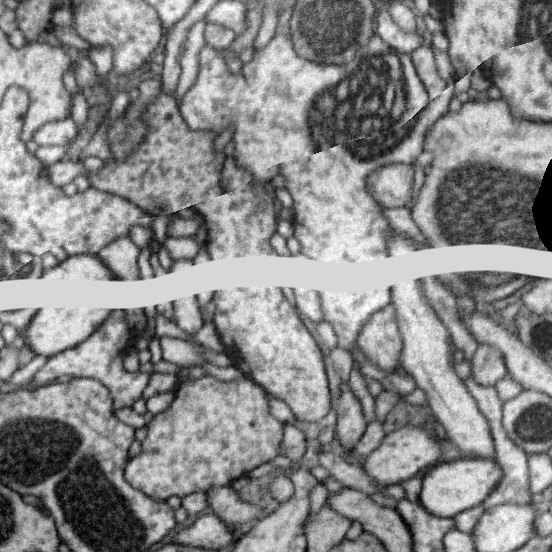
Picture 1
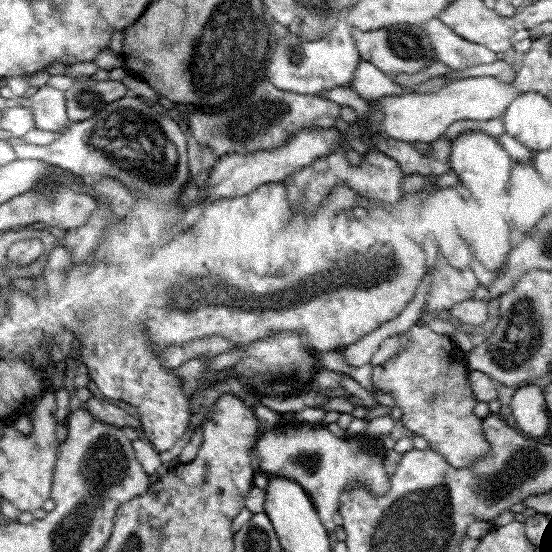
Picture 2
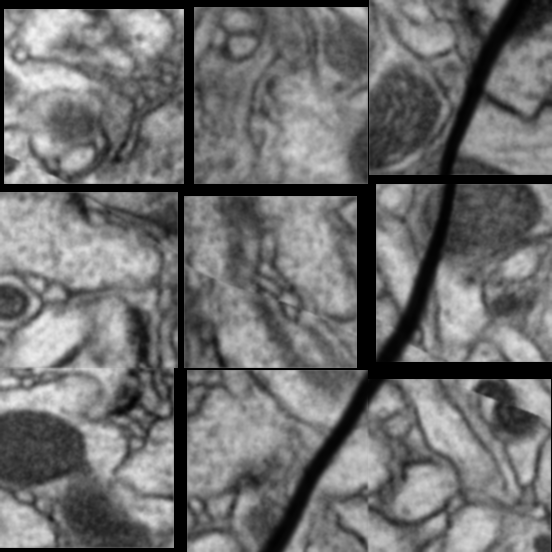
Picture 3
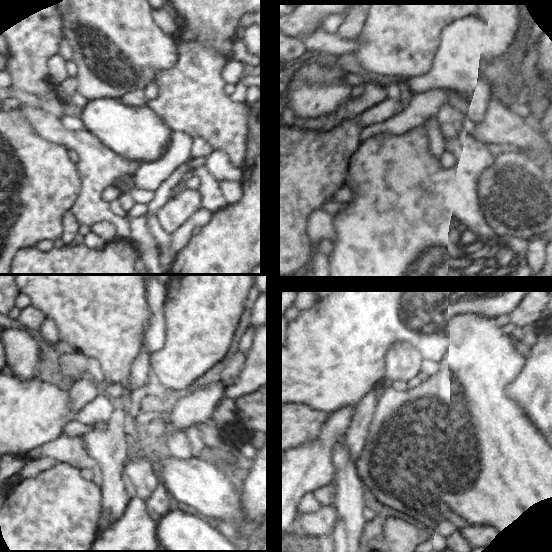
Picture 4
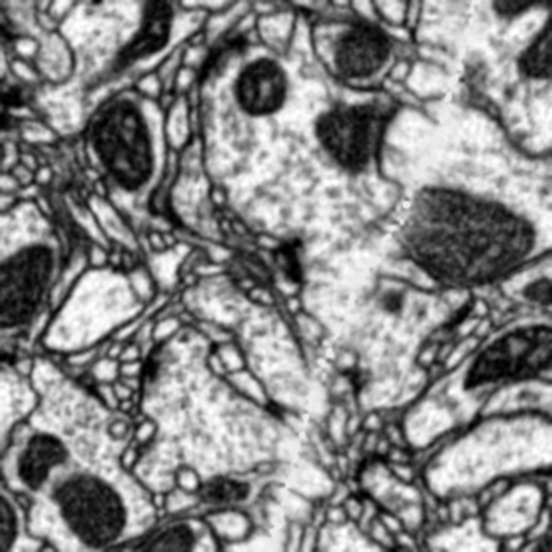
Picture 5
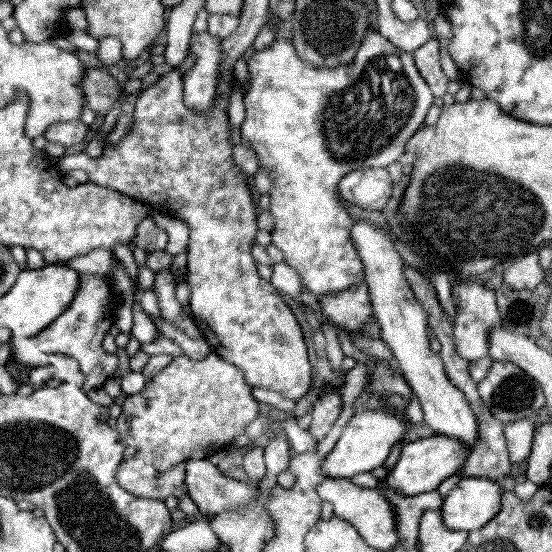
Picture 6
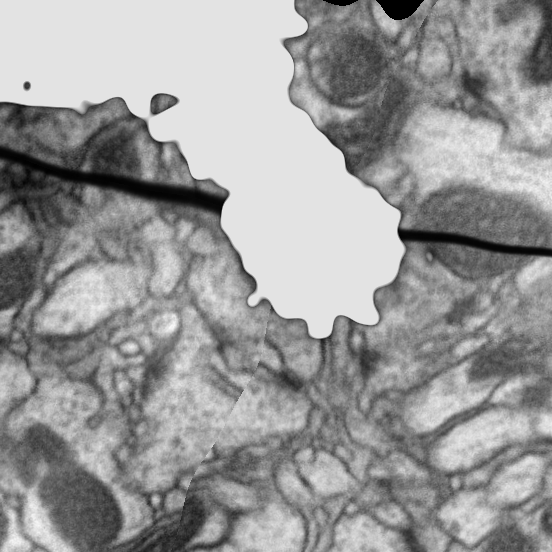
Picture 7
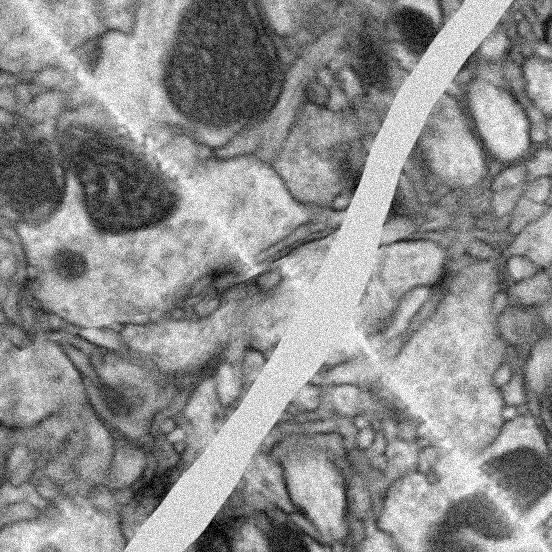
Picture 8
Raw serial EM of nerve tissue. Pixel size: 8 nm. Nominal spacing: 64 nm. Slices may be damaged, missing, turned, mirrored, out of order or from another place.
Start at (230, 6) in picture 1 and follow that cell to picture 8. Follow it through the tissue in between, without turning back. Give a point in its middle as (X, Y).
(5, 268)

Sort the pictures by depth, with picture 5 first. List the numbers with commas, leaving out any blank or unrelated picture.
5, 7, 8, 4, 1, 6, 3, 2

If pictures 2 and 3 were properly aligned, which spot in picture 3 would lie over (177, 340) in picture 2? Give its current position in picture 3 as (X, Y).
(190, 202)

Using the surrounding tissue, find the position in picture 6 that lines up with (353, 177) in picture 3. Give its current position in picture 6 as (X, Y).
(331, 156)

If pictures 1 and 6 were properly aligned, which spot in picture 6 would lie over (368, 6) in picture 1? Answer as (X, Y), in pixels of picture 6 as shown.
(372, 10)

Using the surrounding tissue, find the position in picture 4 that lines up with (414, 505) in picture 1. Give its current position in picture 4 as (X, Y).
(149, 512)

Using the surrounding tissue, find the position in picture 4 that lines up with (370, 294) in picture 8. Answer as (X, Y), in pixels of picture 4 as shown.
(195, 315)

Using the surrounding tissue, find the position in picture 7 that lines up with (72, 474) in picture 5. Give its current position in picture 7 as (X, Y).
(66, 472)

